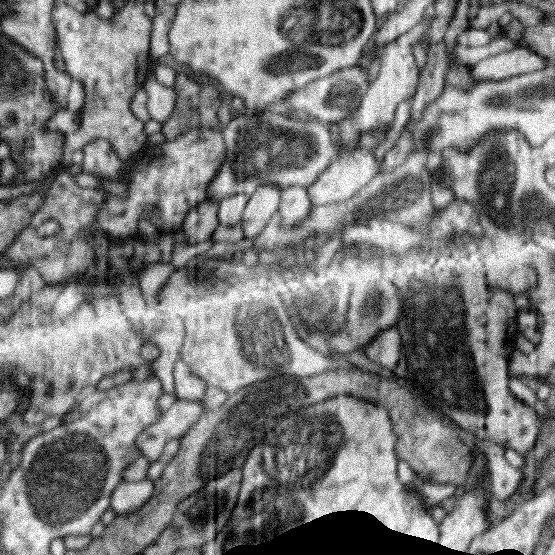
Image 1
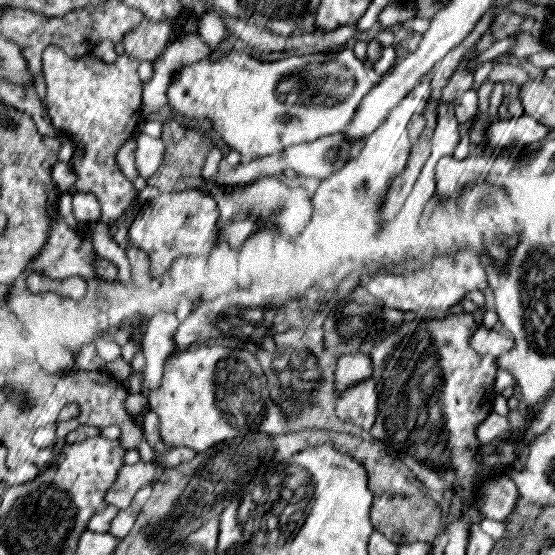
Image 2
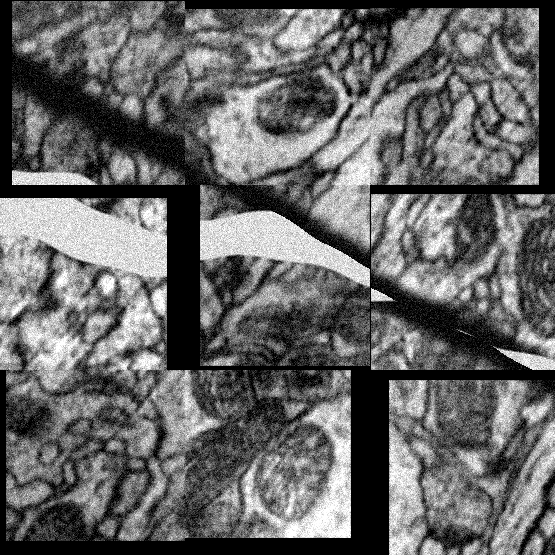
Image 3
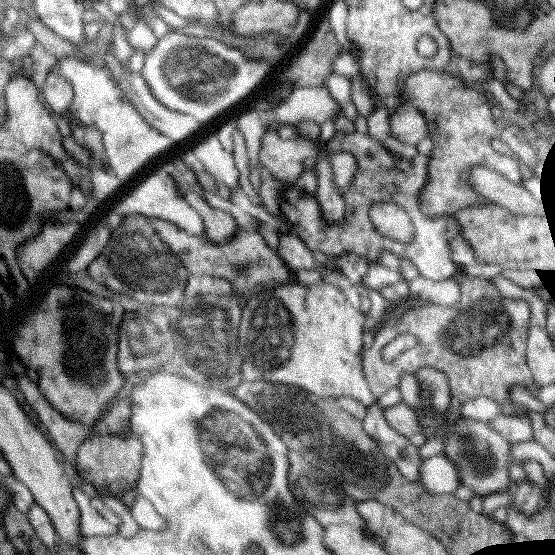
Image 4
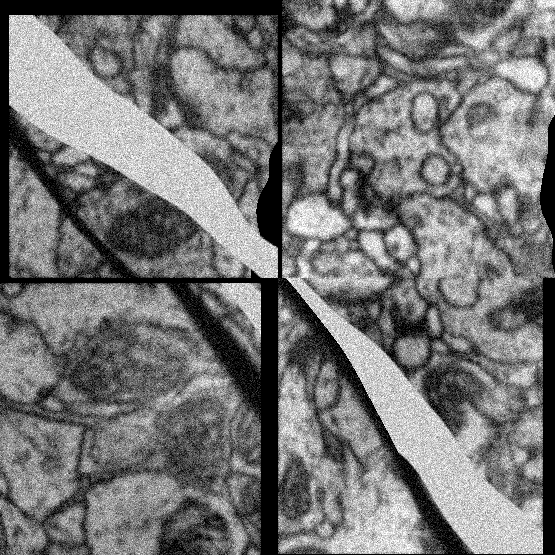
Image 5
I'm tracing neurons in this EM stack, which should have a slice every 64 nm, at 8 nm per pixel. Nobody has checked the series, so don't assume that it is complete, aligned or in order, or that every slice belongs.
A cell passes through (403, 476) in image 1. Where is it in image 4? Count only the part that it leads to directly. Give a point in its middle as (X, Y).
(142, 512)

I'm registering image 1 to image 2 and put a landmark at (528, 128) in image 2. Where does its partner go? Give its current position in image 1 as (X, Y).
(536, 60)

